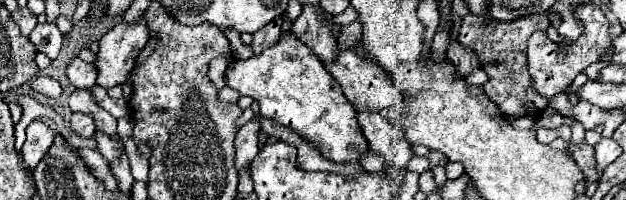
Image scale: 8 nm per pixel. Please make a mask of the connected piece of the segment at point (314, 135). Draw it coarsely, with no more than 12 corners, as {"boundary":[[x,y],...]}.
{"boundary":[[290,34],[226,84],[326,160],[360,162],[356,108]]}

